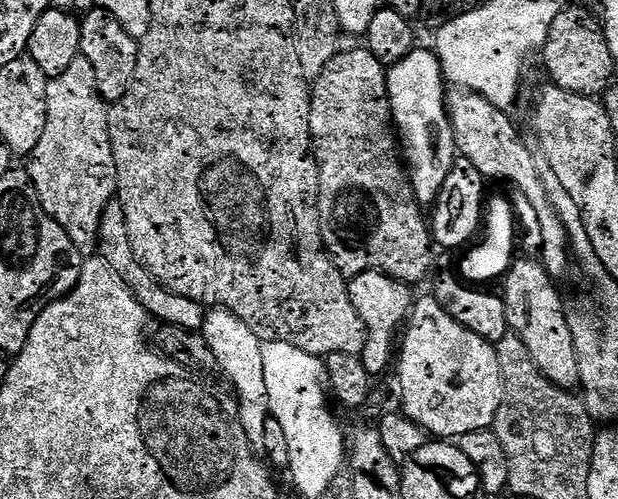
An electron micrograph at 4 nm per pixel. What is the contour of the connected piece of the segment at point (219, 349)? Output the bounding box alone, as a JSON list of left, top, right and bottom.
[201,308,271,452]

